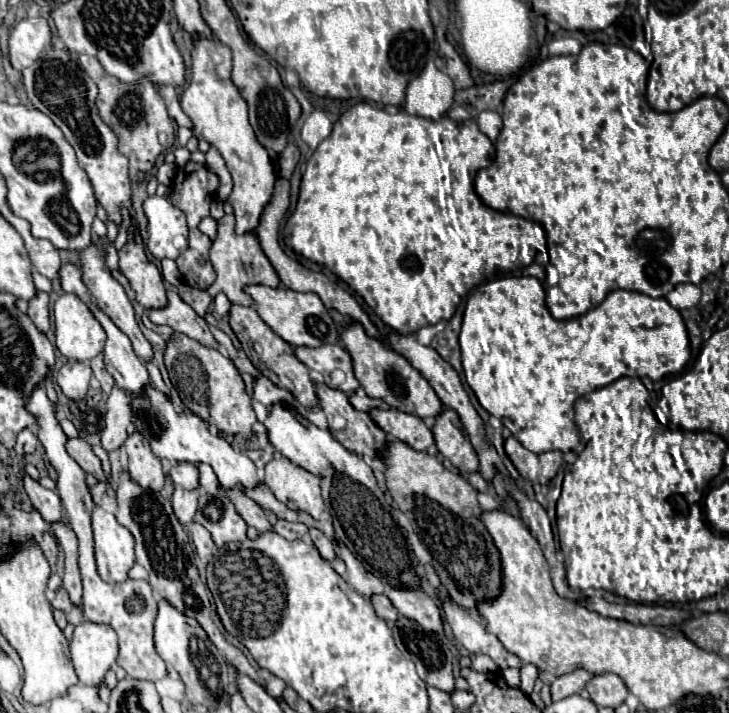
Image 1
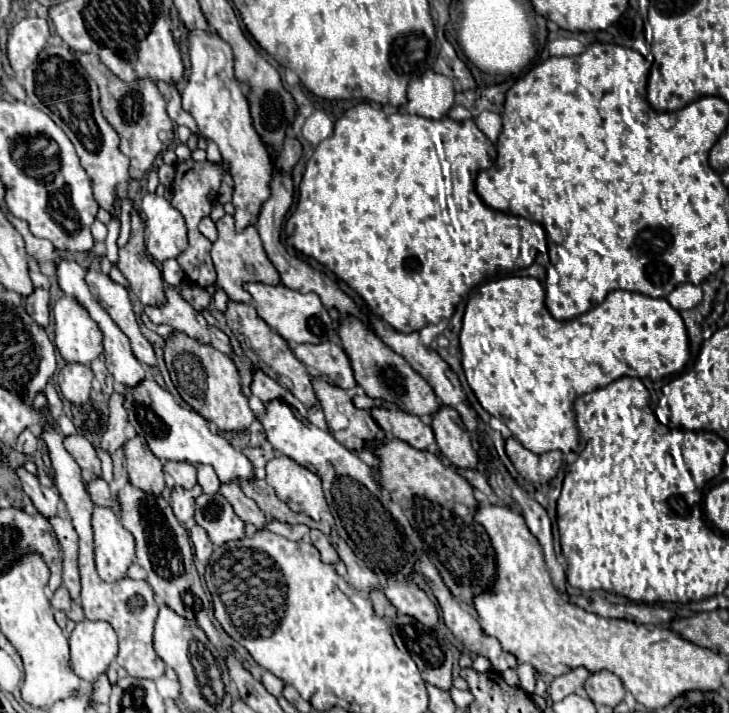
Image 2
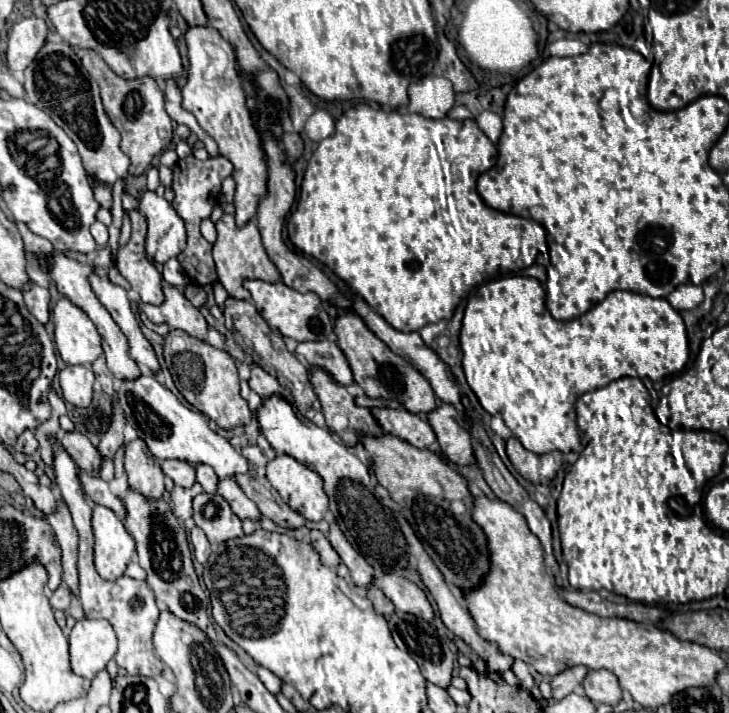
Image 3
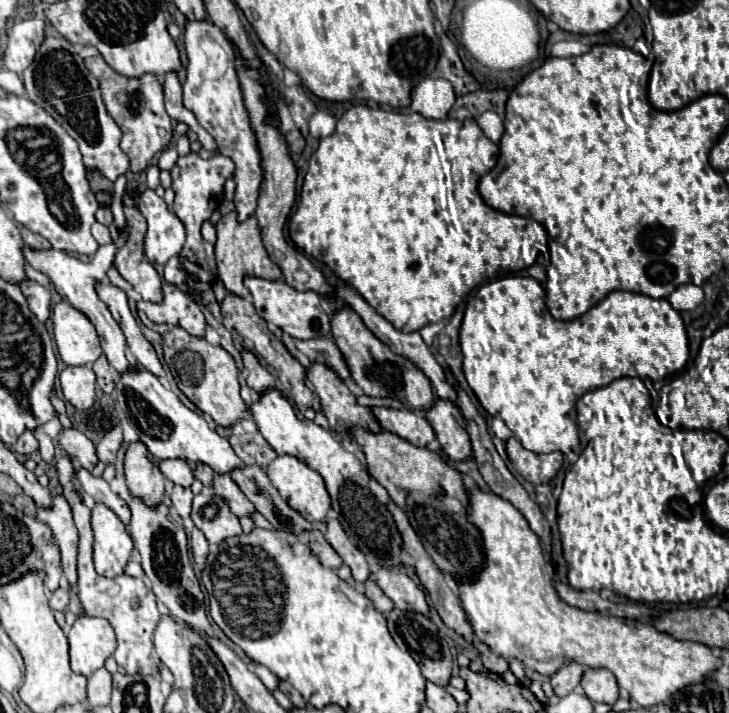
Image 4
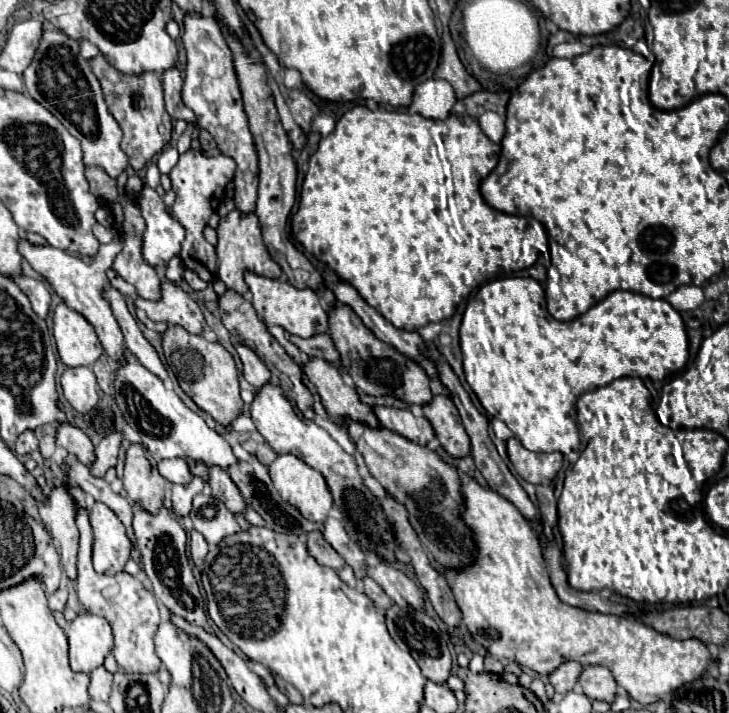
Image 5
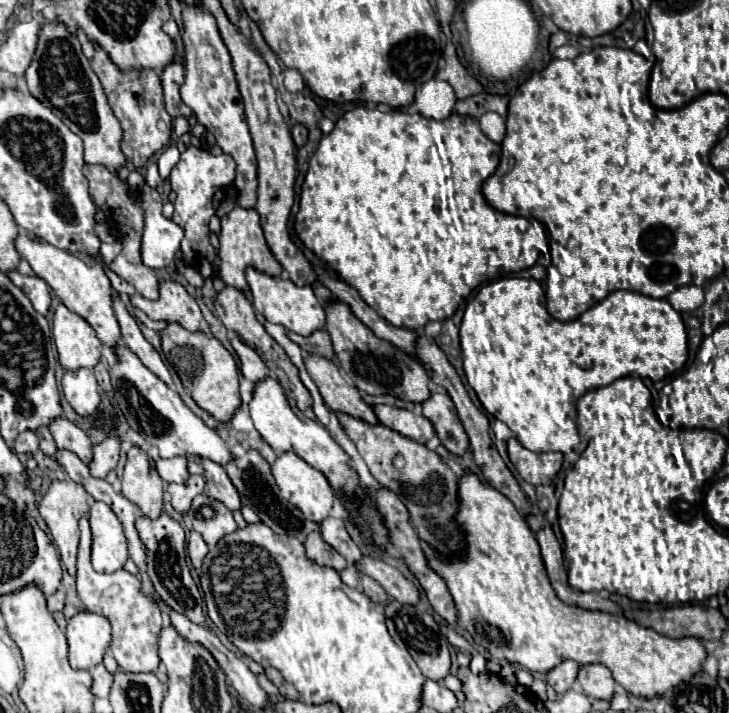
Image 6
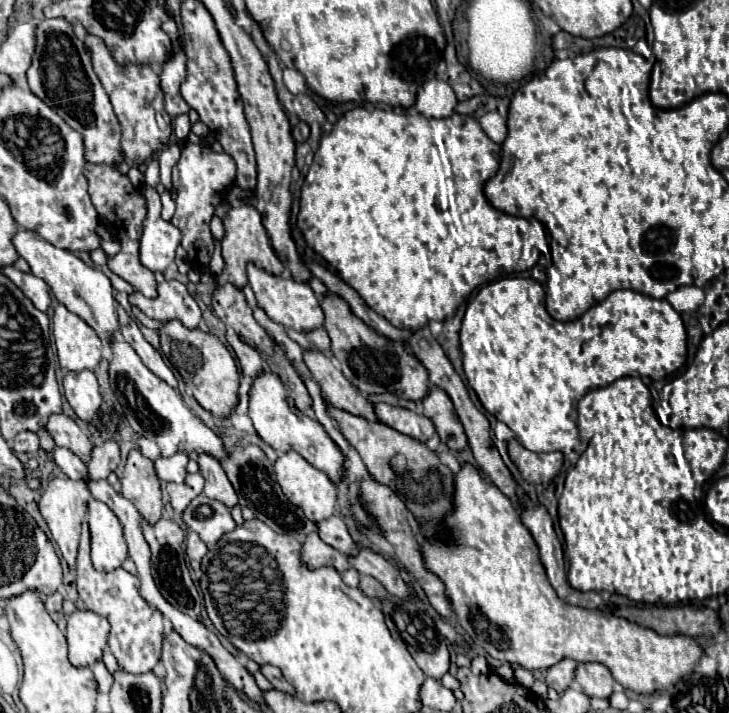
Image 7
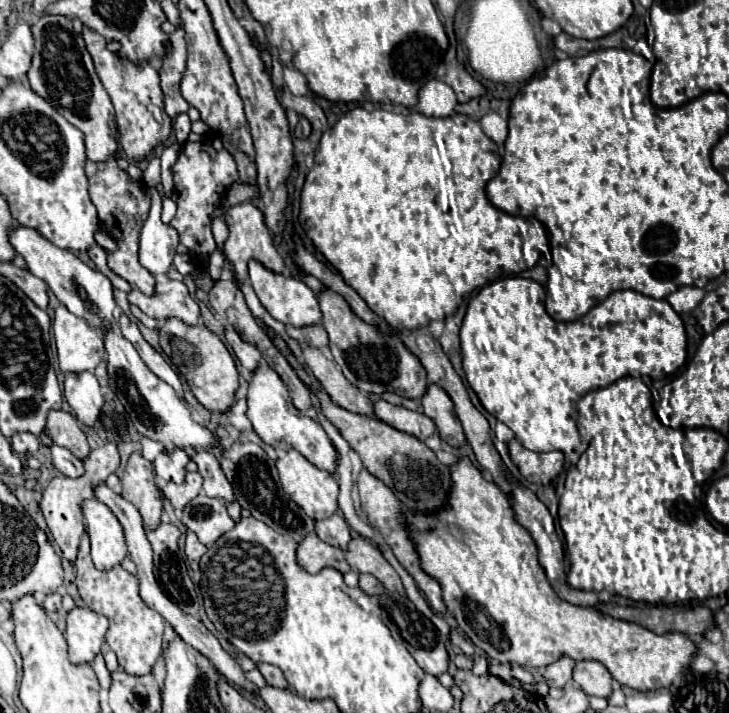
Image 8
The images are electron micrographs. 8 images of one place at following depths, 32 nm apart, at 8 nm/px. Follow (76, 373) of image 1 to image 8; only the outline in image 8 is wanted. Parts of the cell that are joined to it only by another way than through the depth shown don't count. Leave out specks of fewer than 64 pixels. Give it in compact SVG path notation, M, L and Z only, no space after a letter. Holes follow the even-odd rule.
M92 372L66 374L64 378L64 398L72 406L78 420L86 426L92 426L104 404L100 384Z

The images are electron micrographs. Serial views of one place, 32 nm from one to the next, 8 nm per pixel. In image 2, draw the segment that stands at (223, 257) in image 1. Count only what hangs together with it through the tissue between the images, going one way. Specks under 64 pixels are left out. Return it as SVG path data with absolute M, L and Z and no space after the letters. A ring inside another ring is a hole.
M226 214L224 218L220 218L216 222L216 226L218 226L218 238L212 244L210 256L212 256L212 262L214 262L218 278L216 278L214 284L207 288L209 294L214 296L216 290L224 290L230 300L249 303L252 297L246 296L246 290L244 290L246 282L262 282L262 284L272 284L272 286L280 284L280 276L278 276L276 268L272 266L272 262L268 260L268 256L266 256L266 252L262 248L260 236L258 236L258 232L256 232L254 226L248 226L246 230L242 230L238 234L234 230L234 218L230 214Z

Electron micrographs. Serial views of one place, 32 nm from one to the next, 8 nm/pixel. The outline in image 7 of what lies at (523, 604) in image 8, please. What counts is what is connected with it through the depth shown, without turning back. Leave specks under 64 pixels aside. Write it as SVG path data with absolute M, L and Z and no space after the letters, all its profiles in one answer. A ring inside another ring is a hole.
M462 464L462 470L456 474L454 482L454 512L446 518L446 524L452 528L450 540L454 546L446 546L440 540L424 540L422 556L426 568L446 584L446 594L452 602L456 622L492 658L520 664L528 670L548 670L562 658L572 658L576 662L600 662L612 672L616 682L636 694L664 692L694 672L704 656L704 648L694 638L660 636L654 630L628 622L622 616L614 616L604 610L570 606L560 600L548 582L546 570L538 556L538 546L530 530L522 524L520 512L514 508L514 504L494 484L486 484L470 464Z

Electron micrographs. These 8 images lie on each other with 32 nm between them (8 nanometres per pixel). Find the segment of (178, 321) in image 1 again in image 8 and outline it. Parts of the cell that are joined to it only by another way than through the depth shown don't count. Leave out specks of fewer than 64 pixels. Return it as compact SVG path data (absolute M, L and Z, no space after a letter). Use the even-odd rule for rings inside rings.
M162 280L156 282L156 294L146 296L138 288L128 294L128 302L138 306L144 314L156 320L180 318L188 326L196 326L200 322L200 308L188 294L184 282L178 280Z

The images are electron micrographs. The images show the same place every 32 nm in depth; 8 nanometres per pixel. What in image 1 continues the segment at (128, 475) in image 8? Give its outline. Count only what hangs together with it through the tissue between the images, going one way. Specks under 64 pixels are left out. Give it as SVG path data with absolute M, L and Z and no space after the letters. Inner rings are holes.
M134 432L124 442L128 452L128 472L130 476L142 486L158 492L164 486L166 474L162 470L160 458L154 456L148 440L140 436L140 432Z

